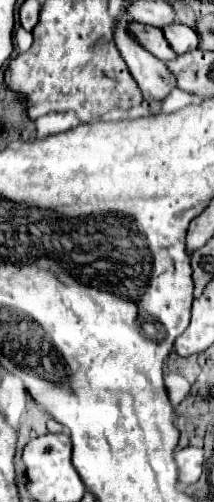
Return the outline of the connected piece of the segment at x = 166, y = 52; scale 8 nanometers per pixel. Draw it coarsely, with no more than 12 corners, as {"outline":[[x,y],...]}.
{"outline":[[130,21],[128,31],[160,61],[176,59],[158,27]]}

